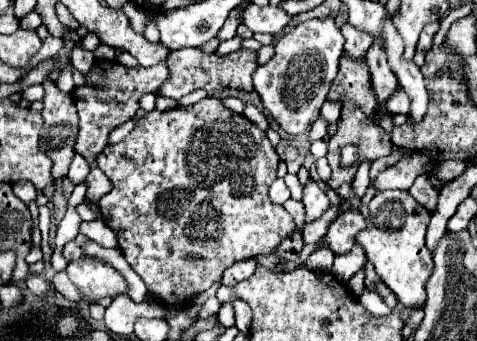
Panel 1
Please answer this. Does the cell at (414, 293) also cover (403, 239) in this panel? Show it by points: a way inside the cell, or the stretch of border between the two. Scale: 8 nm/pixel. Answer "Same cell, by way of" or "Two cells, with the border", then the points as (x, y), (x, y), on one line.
Same cell, by way of (413, 293)

